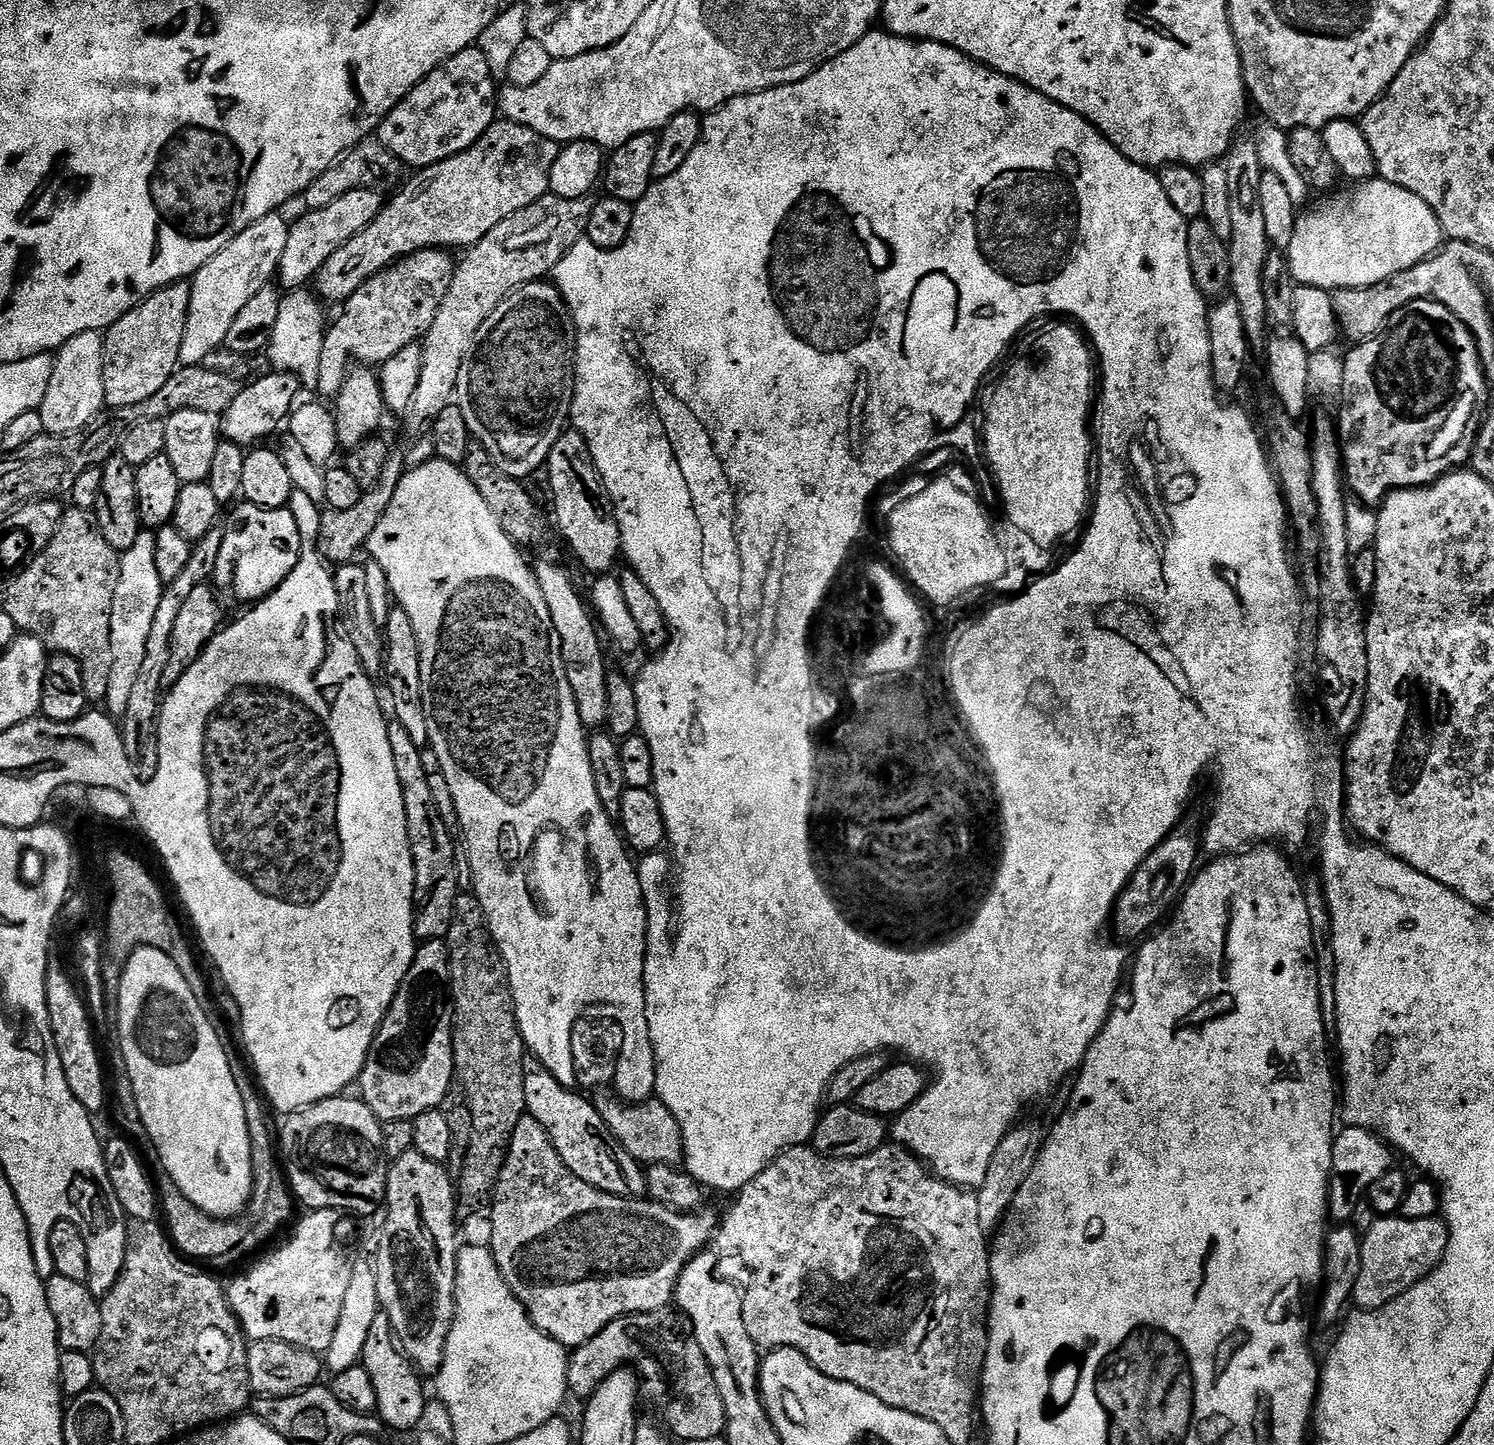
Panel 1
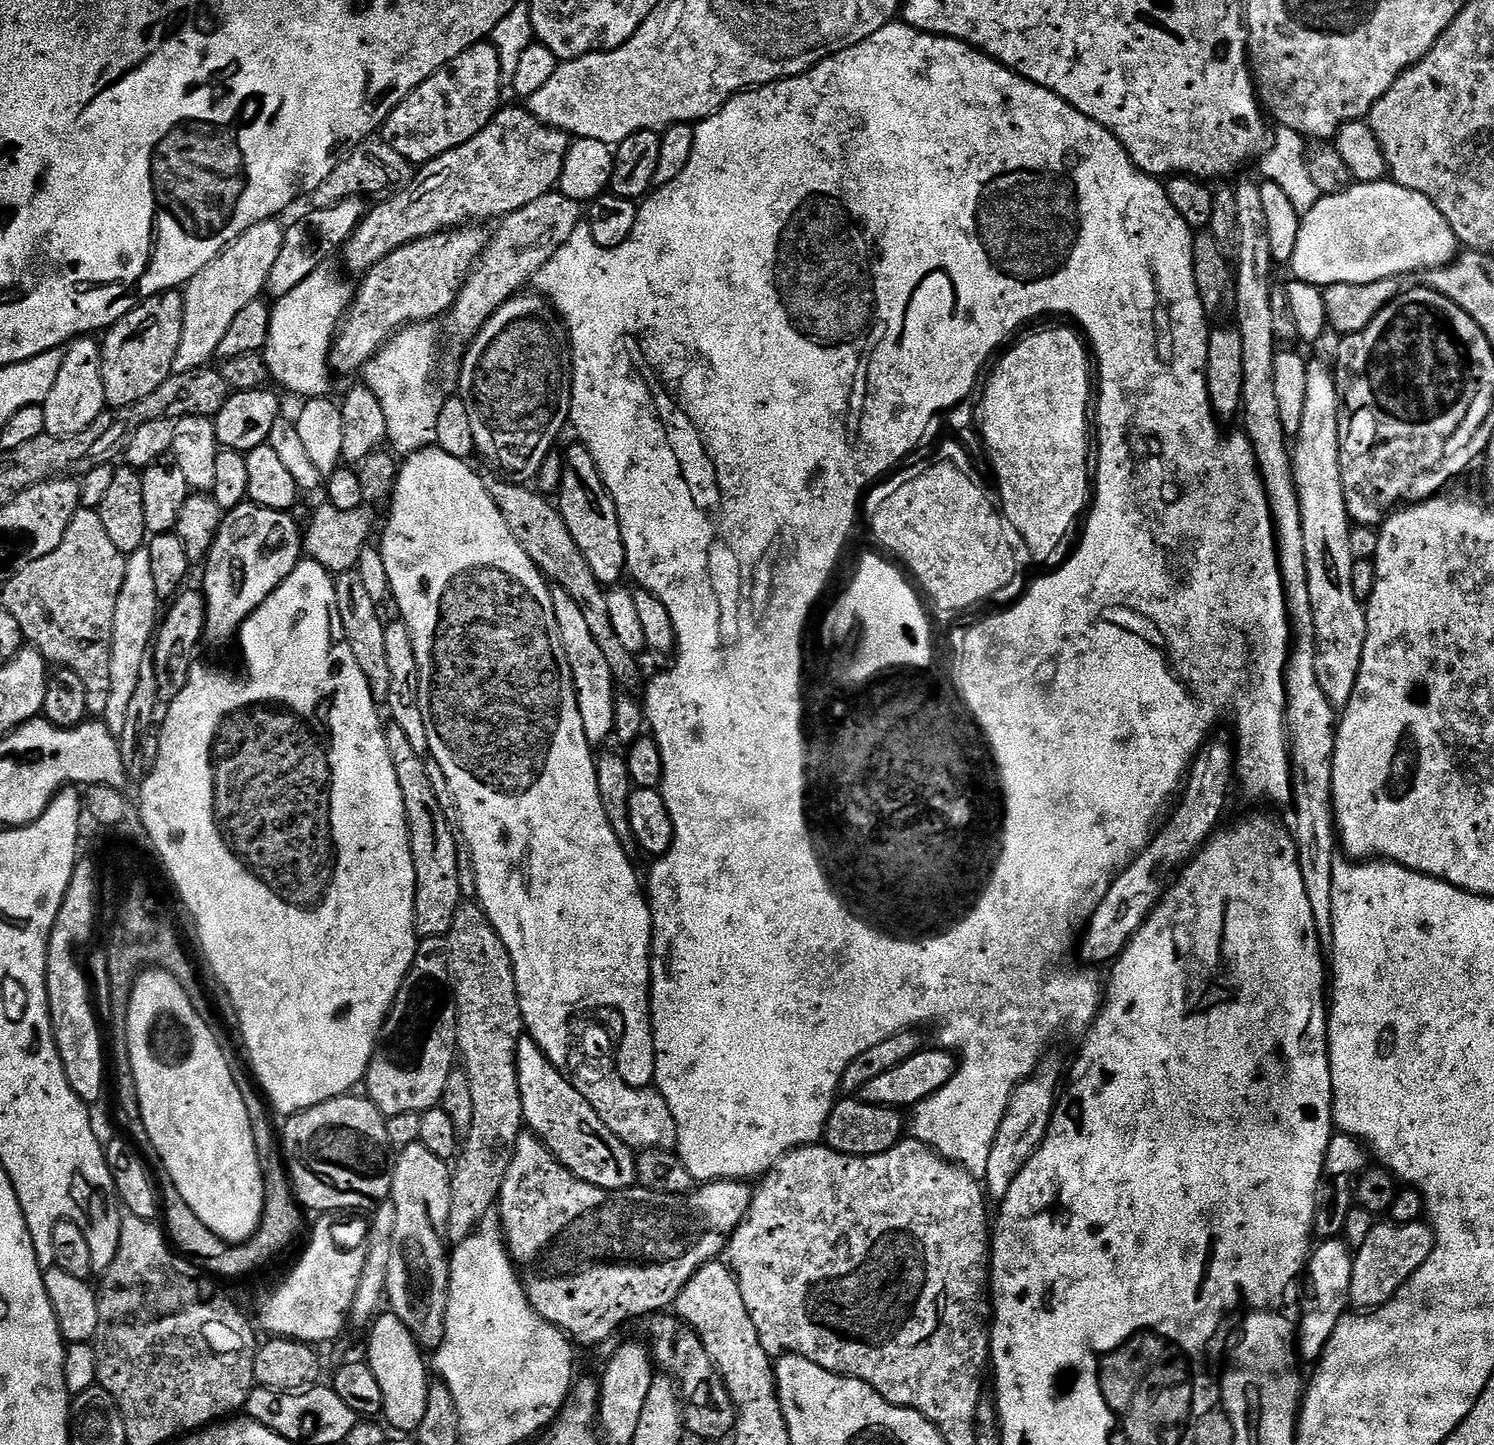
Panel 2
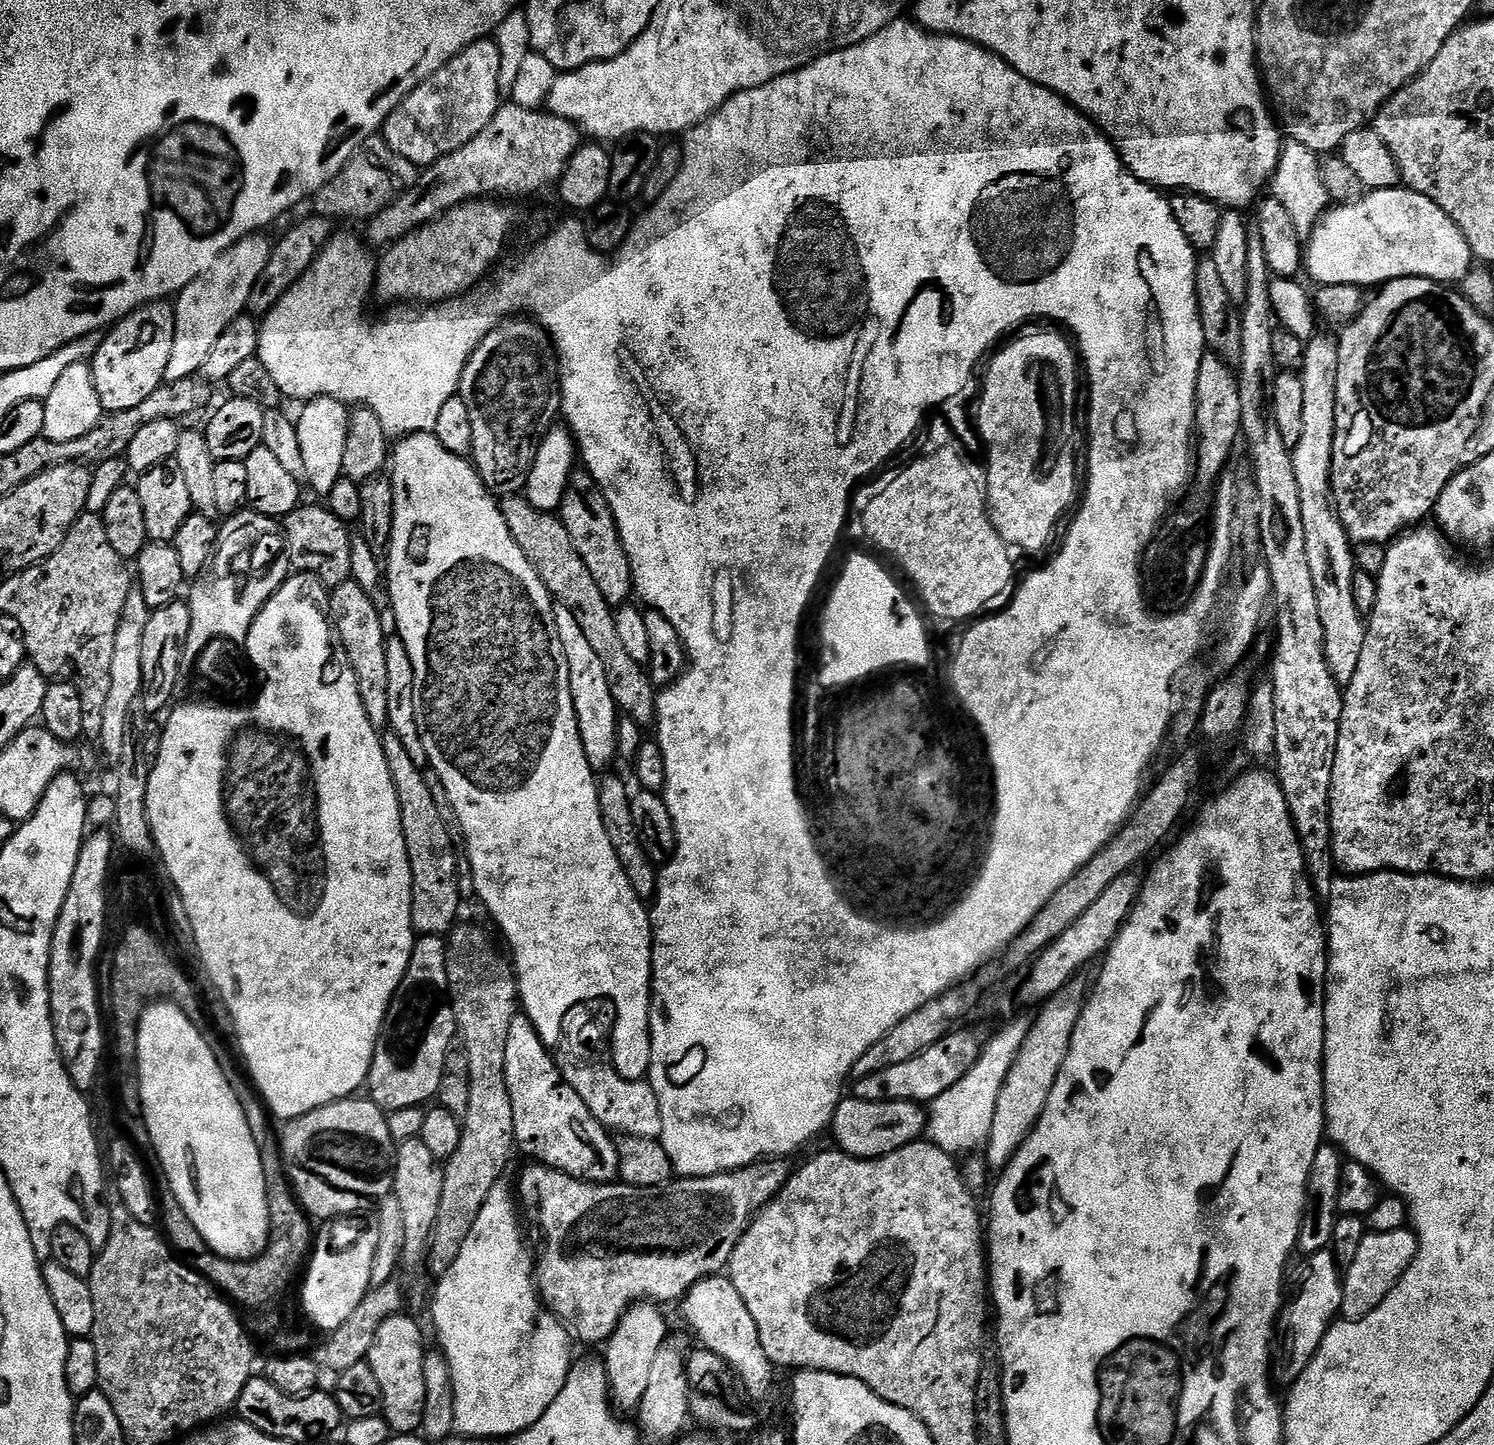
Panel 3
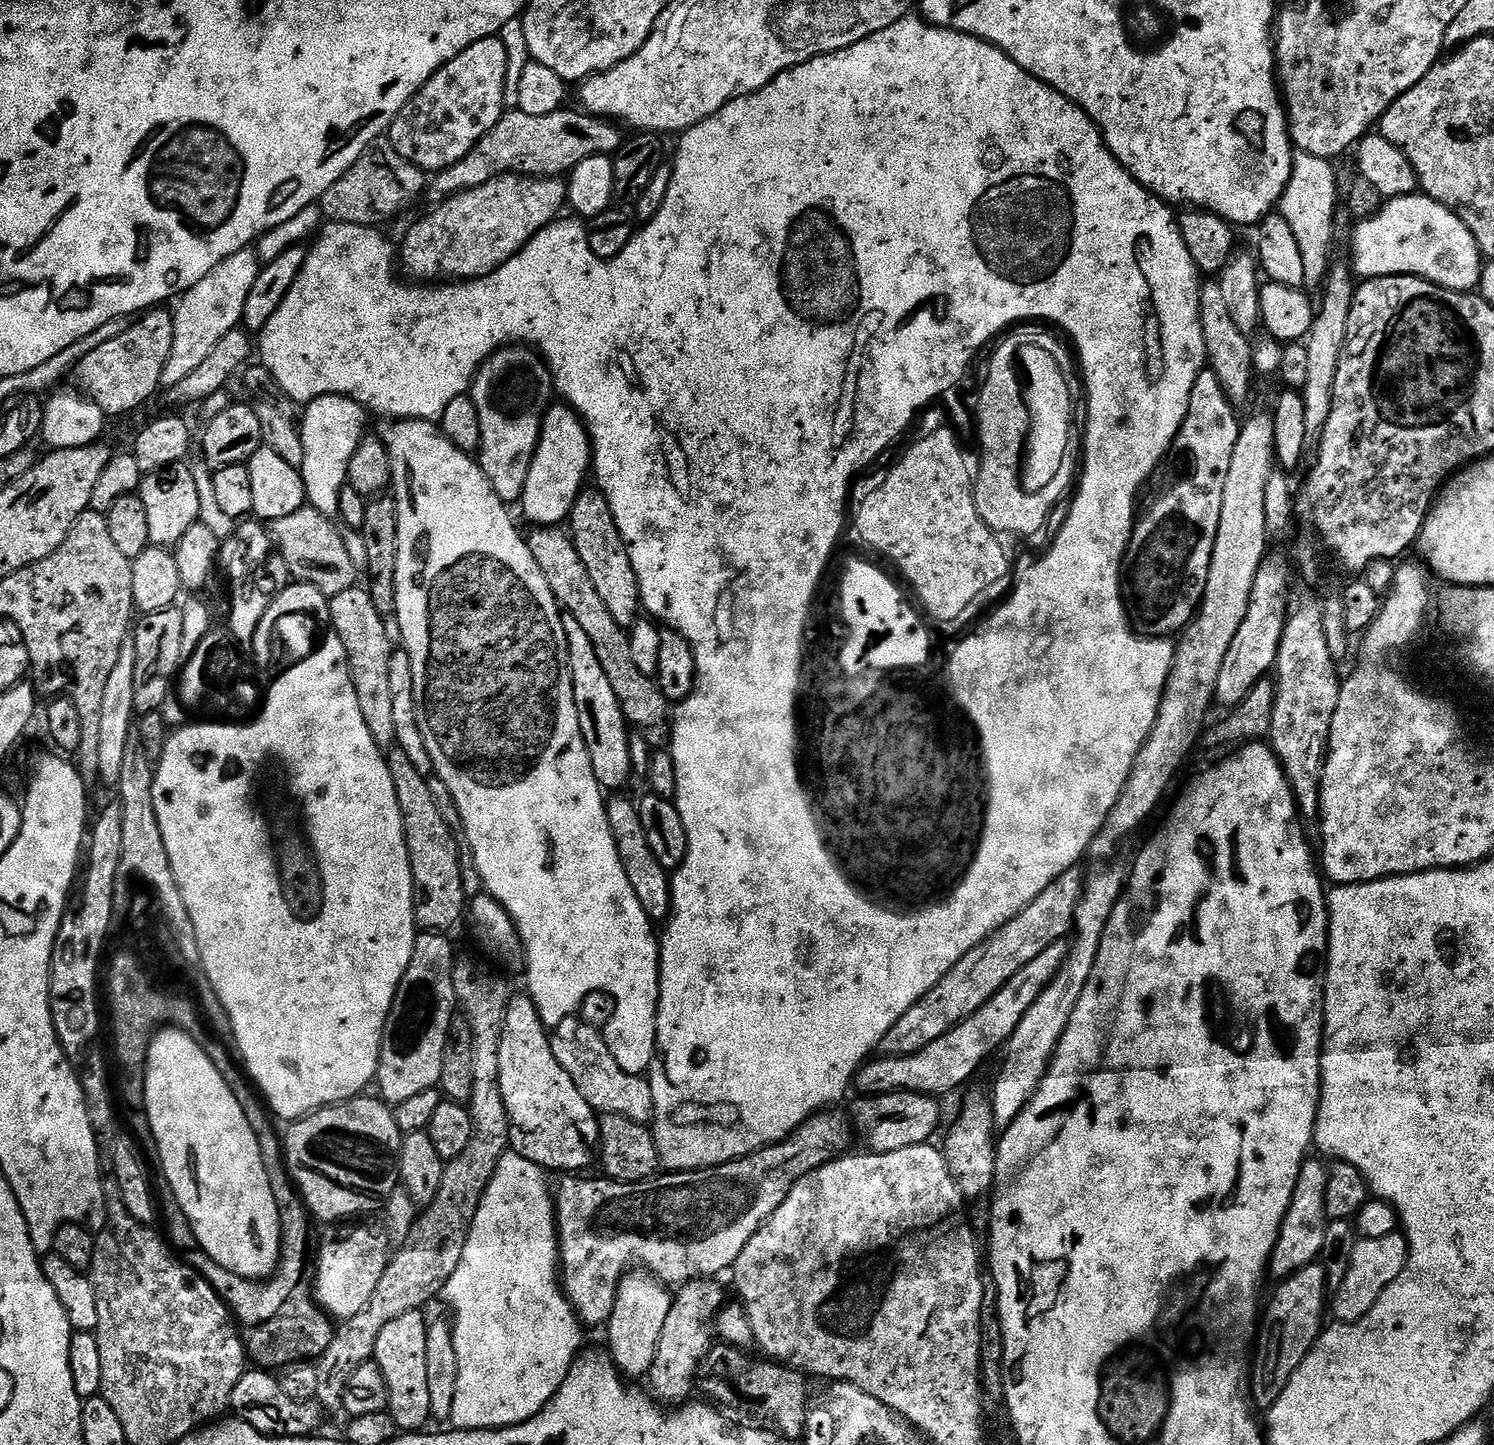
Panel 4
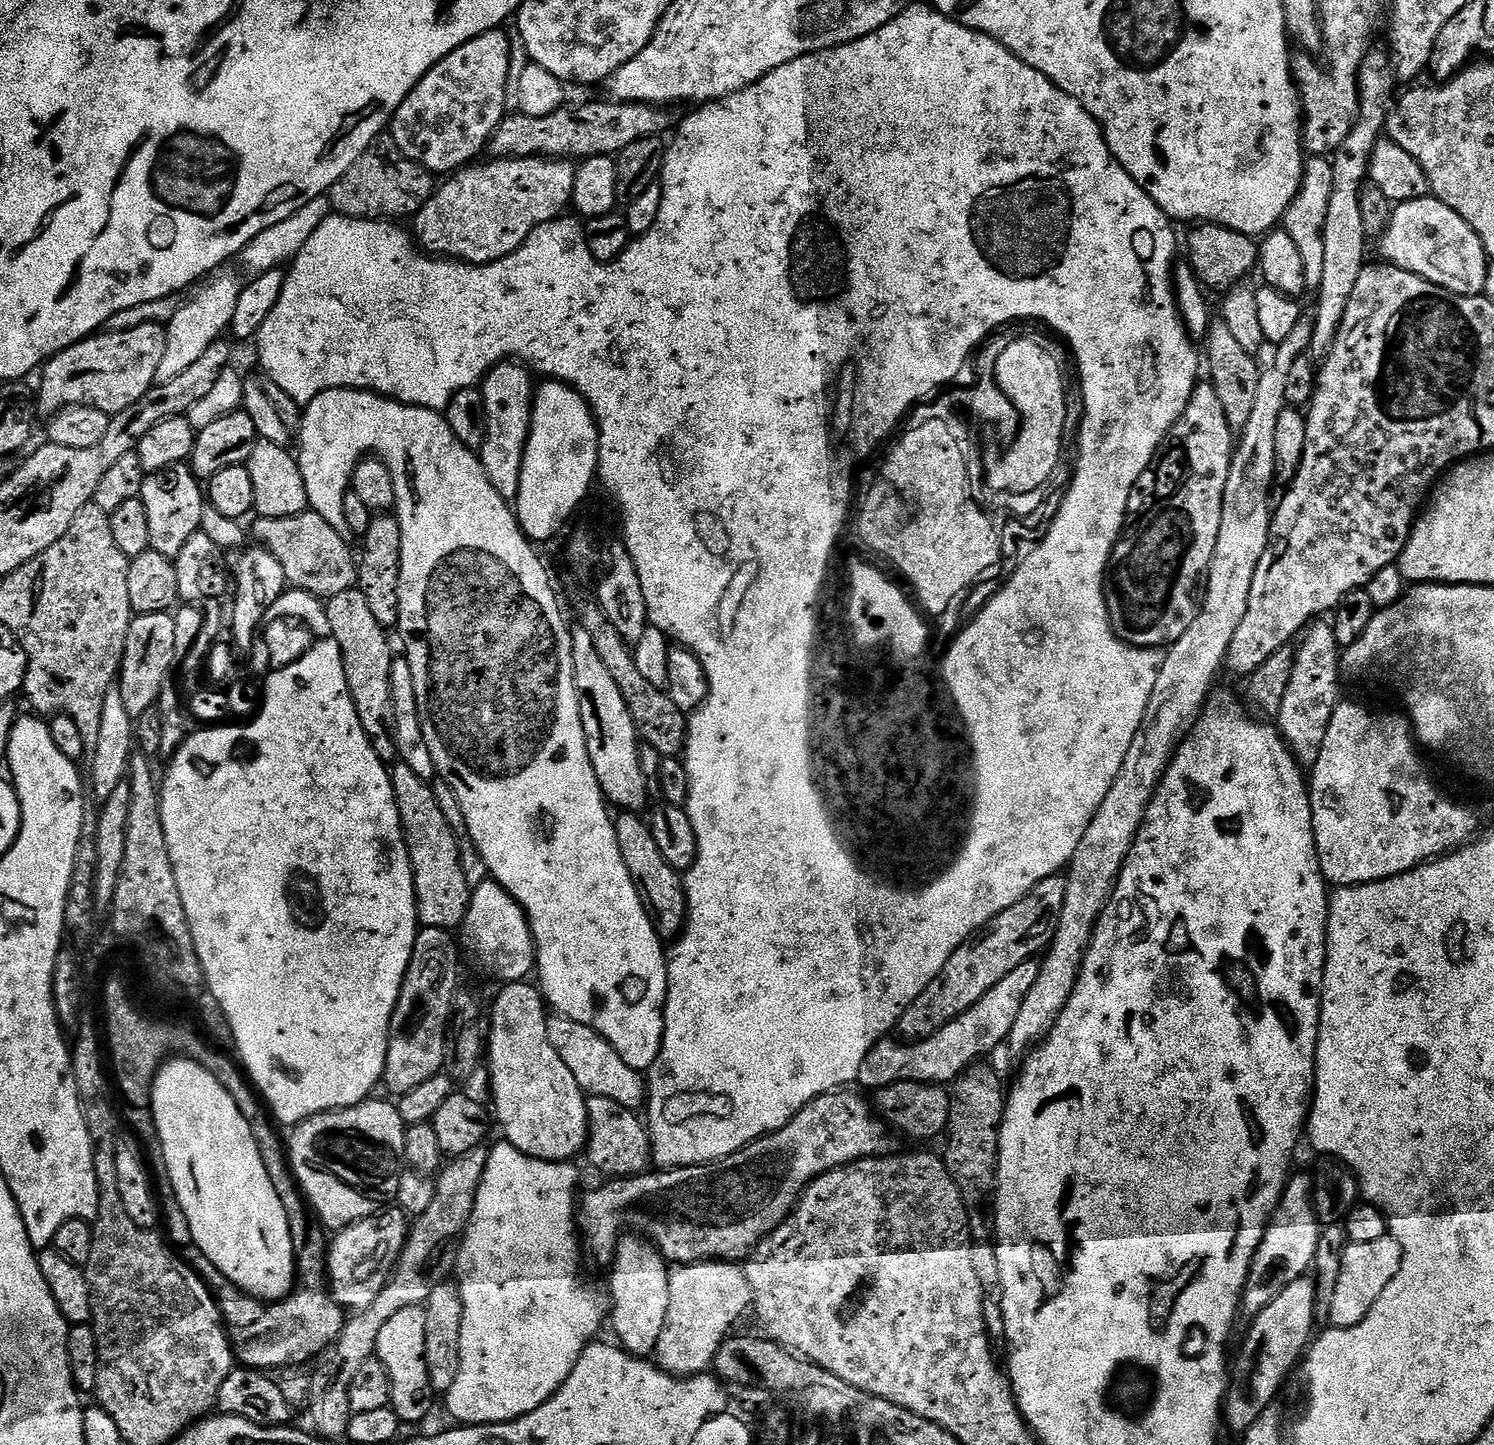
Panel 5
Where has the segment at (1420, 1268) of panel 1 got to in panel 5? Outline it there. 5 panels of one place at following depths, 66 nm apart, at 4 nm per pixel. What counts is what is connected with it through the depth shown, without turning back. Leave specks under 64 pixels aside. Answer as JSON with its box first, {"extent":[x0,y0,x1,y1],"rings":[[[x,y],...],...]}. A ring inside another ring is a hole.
{"extent":[1327,1235,1402,1328],"rings":[[[1392,1235],[1378,1238],[1378,1242],[1358,1242],[1349,1244],[1342,1254],[1342,1262],[1338,1270],[1338,1286],[1334,1286],[1334,1298],[1330,1301],[1330,1314],[1327,1323],[1334,1328],[1358,1326],[1366,1314],[1378,1302],[1382,1290],[1394,1282],[1394,1274],[1402,1266],[1402,1246]]]}

